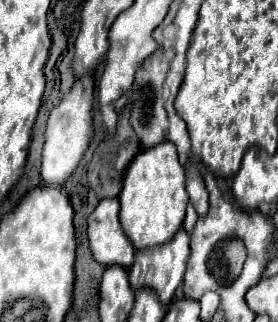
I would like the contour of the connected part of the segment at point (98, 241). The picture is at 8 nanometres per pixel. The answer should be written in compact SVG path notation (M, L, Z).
M104 198L96 206L96 210L88 218L88 240L92 240L92 254L96 262L104 266L122 266L130 268L134 262L134 246L126 238L120 222L118 222L118 200L116 198Z

